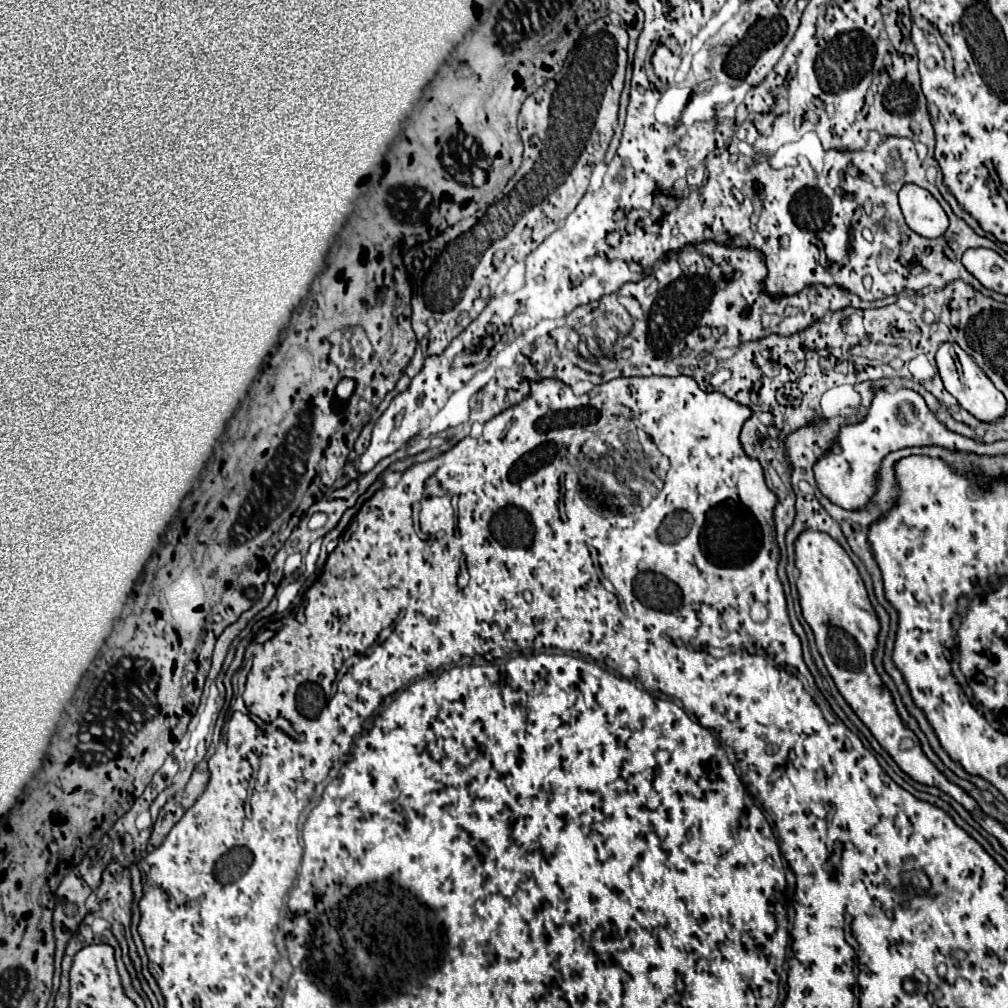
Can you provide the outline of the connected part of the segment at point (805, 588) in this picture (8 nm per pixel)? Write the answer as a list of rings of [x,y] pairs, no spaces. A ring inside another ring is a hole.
[[[804,530],[800,538],[796,538],[796,568],[800,570],[796,588],[800,596],[802,616],[814,632],[818,652],[824,658],[824,664],[834,678],[836,688],[856,712],[856,716],[866,724],[872,736],[880,742],[880,746],[894,758],[894,762],[902,772],[914,778],[920,784],[936,786],[948,796],[952,796],[958,804],[962,804],[970,814],[974,814],[974,798],[968,796],[962,788],[954,786],[944,774],[940,774],[934,764],[924,756],[916,736],[902,724],[894,700],[888,688],[882,684],[880,676],[874,670],[872,654],[876,650],[876,636],[880,630],[880,622],[876,612],[868,600],[864,582],[846,554],[846,550],[830,536],[820,534],[818,530]],[[902,740],[912,740],[914,746],[900,750]]]

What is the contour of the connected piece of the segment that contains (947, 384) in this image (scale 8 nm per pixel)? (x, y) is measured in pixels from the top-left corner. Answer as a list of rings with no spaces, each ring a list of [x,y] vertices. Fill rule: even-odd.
[[[944,342],[938,352],[936,352],[936,362],[938,370],[944,382],[944,388],[960,402],[962,408],[966,408],[970,414],[974,414],[982,422],[992,422],[1000,418],[1006,412],[1006,398],[996,390],[996,386],[990,382],[990,378],[976,366],[976,360],[966,352],[956,346],[956,342]]]

